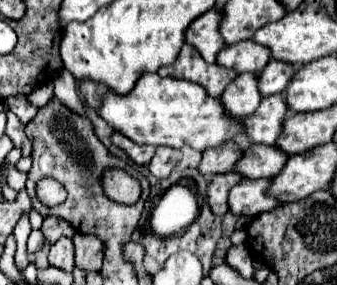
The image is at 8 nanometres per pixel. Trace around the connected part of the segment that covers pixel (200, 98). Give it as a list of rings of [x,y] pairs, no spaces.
[[[151,72],[143,74],[135,88],[125,96],[107,92],[103,98],[101,118],[137,144],[169,148],[191,146],[201,152],[223,146],[245,132],[243,118],[227,114],[221,100],[211,98],[203,86],[195,86],[195,82],[183,82],[179,78],[161,78],[159,74]]]

